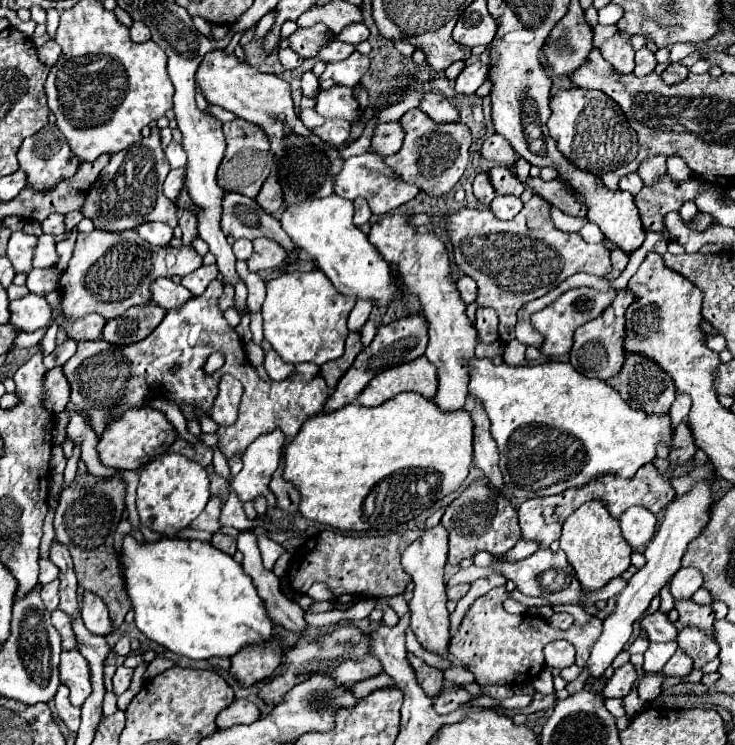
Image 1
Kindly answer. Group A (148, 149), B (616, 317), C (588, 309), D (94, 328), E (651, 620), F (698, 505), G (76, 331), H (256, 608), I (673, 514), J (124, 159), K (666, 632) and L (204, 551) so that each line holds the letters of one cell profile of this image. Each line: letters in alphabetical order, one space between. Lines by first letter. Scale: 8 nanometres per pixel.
A J
B
C
D G
E K
F I
H L

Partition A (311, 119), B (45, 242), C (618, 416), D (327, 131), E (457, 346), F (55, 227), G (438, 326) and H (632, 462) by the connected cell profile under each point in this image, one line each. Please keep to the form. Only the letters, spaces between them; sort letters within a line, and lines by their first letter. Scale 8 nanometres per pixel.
A
B
C H
D
E G
F

